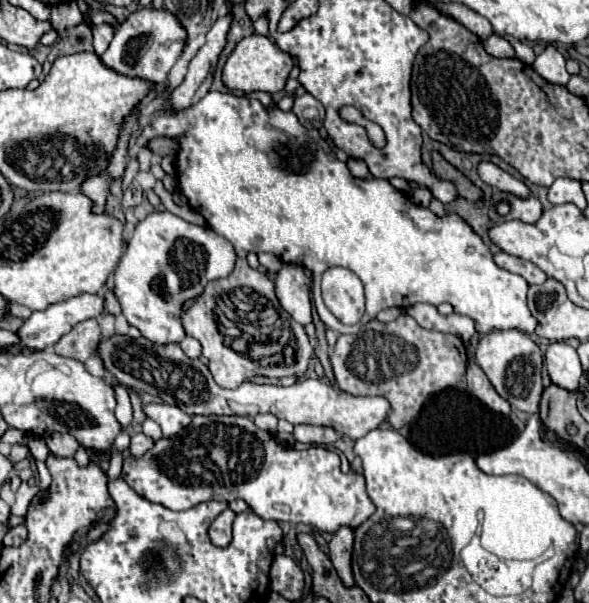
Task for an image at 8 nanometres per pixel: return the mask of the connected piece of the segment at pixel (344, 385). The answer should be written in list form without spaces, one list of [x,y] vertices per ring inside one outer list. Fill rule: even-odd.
[[[401,314],[397,320],[387,324],[379,320],[371,320],[365,326],[361,326],[359,334],[341,334],[331,352],[331,366],[333,366],[337,386],[341,390],[353,396],[369,396],[369,394],[385,396],[391,402],[389,424],[393,428],[401,428],[419,414],[419,410],[423,408],[429,396],[455,386],[463,378],[467,368],[467,356],[463,344],[457,338],[443,332],[425,330],[409,314]]]

